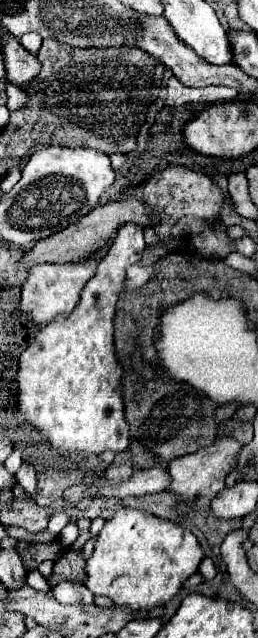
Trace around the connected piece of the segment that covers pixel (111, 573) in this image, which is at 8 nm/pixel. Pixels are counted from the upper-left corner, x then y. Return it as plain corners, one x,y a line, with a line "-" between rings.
122,507
116,511
116,515
112,519
106,521
100,537
96,539
94,555
86,561
86,567
84,567
84,571
86,571
84,585
94,595
104,595
104,597
112,599
114,605
130,607
132,611
154,609
154,607
168,603
180,591
182,583
192,573
198,571
202,557
204,557
204,553
198,545
198,539
190,531
182,529
180,525
176,525
168,519
160,519
156,515
150,515
146,511

